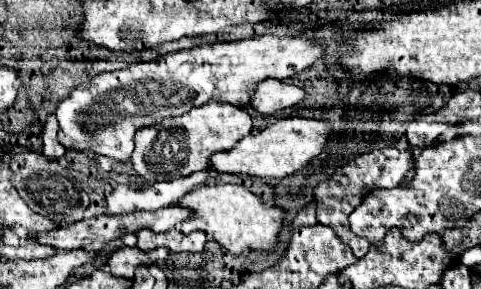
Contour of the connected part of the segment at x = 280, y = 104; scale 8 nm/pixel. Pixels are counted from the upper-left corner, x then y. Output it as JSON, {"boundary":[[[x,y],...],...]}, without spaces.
{"boundary":[[[263,80],[253,90],[249,104],[259,114],[269,116],[269,114],[275,114],[279,110],[299,104],[303,100],[303,96],[305,96],[305,92],[295,84],[287,84],[287,82],[279,82],[279,80]]]}

